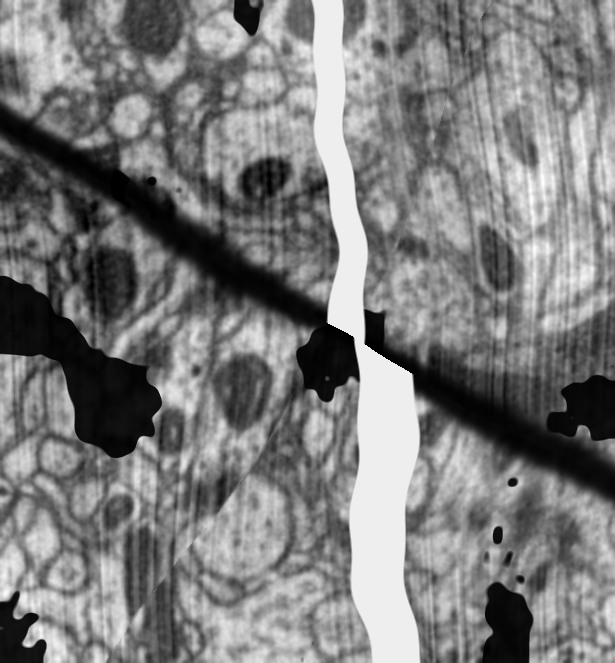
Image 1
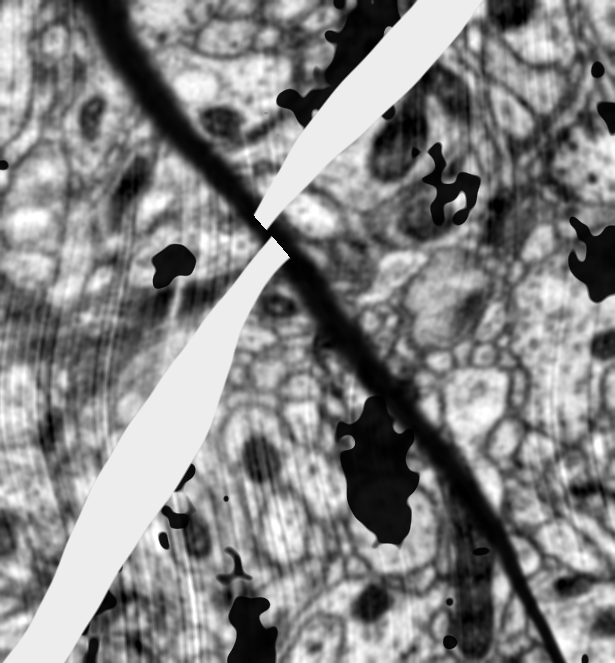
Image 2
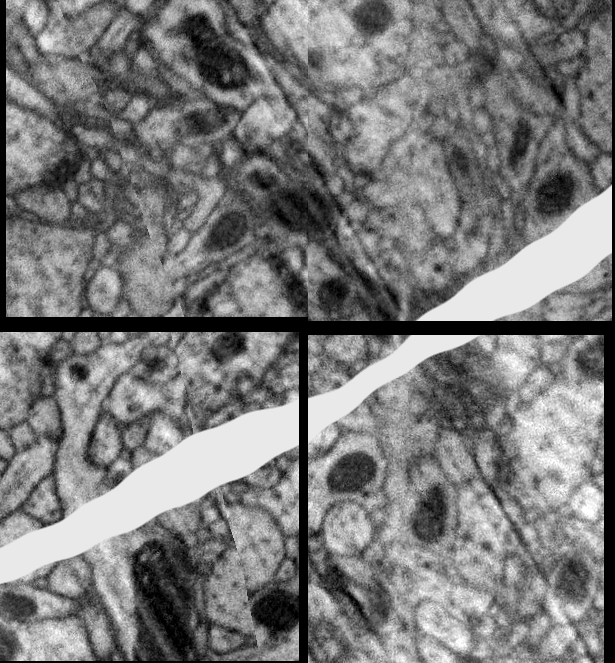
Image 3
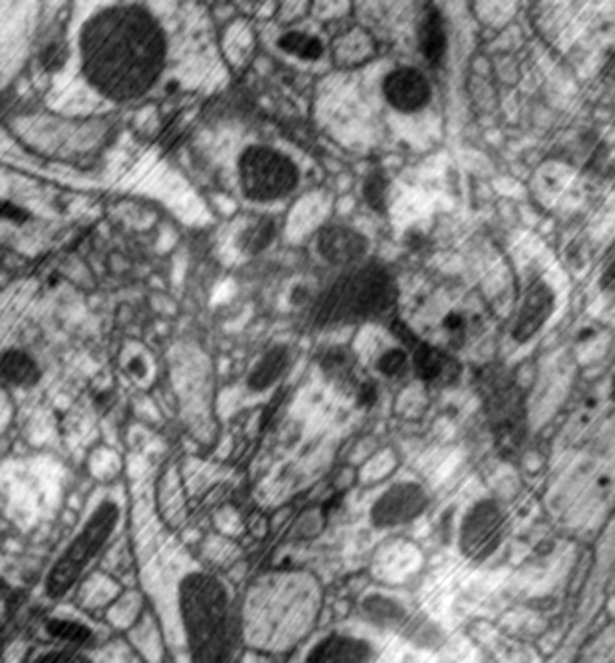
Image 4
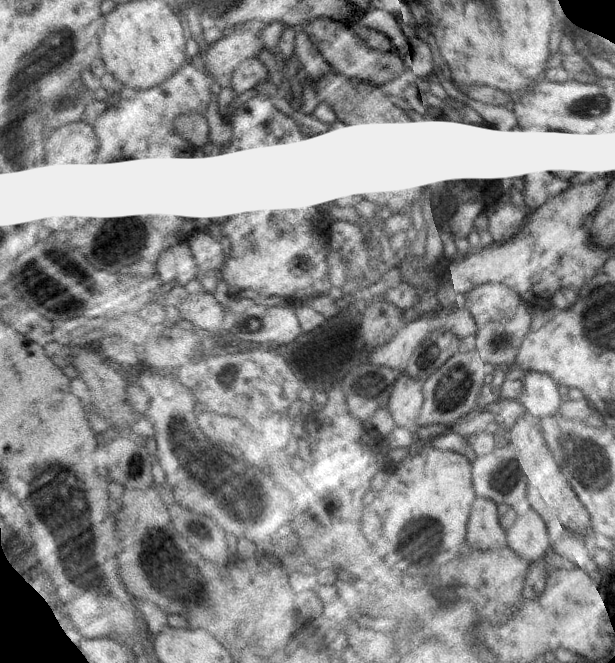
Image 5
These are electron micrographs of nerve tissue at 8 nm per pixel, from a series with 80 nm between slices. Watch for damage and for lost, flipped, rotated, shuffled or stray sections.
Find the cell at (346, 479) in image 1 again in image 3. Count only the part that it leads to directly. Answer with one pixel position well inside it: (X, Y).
(346, 529)

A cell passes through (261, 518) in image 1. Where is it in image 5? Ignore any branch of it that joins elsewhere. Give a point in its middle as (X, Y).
(142, 44)

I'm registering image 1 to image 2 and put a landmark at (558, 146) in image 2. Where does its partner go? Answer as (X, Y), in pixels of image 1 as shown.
(9, 156)

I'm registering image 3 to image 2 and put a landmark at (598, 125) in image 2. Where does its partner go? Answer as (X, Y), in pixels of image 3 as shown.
(19, 116)

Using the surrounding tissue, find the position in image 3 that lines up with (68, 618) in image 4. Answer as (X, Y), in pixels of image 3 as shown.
(0, 590)

